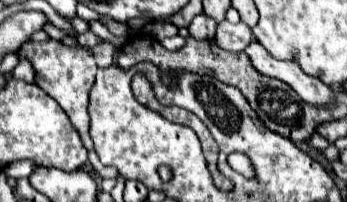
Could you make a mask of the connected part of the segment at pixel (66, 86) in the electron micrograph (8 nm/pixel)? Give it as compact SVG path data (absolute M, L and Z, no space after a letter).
M49 39L43 43L33 41L33 43L23 45L23 49L19 49L19 57L27 59L33 65L35 85L39 85L49 97L53 97L63 107L71 125L79 131L83 145L87 149L93 149L93 141L89 137L89 115L87 115L89 91L95 83L95 73L97 73L93 55L89 55L85 49L69 49L63 43Z

